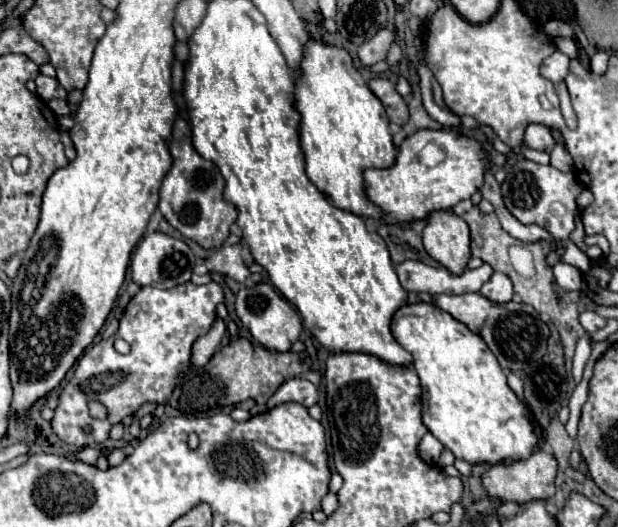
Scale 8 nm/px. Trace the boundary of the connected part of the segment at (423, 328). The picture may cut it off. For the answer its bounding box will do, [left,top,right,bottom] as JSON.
[392,303,538,463]

